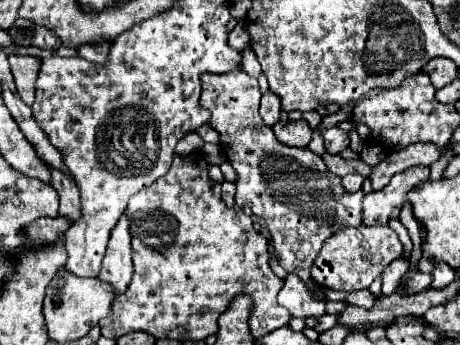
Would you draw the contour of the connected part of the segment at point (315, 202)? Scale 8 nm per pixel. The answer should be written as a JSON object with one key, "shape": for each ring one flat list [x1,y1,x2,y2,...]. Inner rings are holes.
{"shape":[[234,69,226,75,208,73,202,77,200,103,212,113,210,127,220,133,224,155,240,175,240,179,236,179,236,205,248,205,254,215,264,217,280,267,288,273,300,275,314,299,326,301,326,293,320,291,320,285,310,277,310,267,332,233,344,227,362,225,364,193,348,193,340,187,340,177,330,173,322,157,310,149,286,147,276,141,272,129,266,127,258,115,260,97,258,79,250,77,242,69],[248,175,252,175,252,179,248,179]]}

